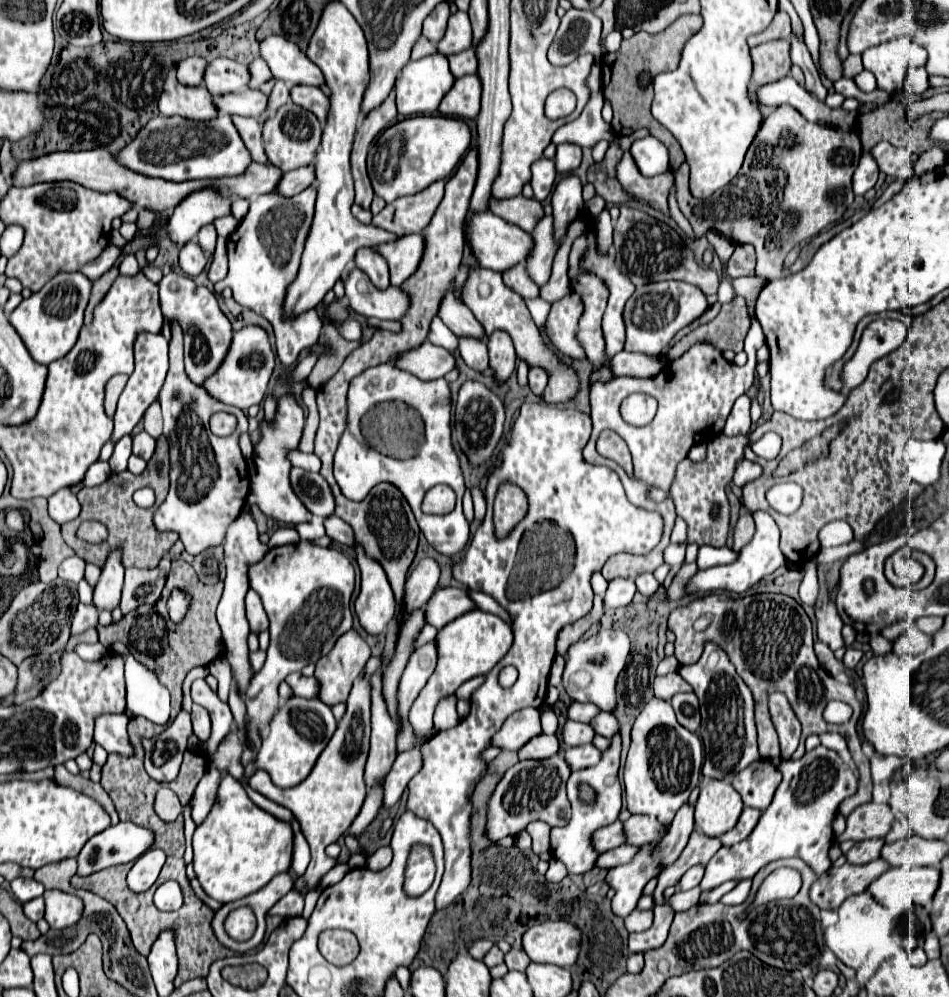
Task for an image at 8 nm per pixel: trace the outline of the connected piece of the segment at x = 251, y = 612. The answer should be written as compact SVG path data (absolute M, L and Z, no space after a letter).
M252 589L246 595L246 615L248 615L248 621L250 621L250 629L254 633L260 633L260 631L268 629L268 617L266 617L266 611L262 607L260 595Z

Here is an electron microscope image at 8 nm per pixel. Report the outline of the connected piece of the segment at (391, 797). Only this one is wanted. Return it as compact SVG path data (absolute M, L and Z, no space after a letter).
M412 749L410 753L402 753L402 757L396 757L390 773L386 775L384 783L384 807L392 807L402 797L410 777L422 767L422 761L418 757L418 749Z

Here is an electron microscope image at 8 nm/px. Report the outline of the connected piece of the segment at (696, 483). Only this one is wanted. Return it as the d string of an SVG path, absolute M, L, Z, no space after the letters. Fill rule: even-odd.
M736 435L736 437L714 437L706 443L706 459L696 463L688 457L678 463L676 477L668 489L668 497L676 505L678 517L682 517L688 523L688 541L698 545L712 545L712 547L724 547L728 537L728 523L730 523L730 507L726 499L726 485L732 481L736 461L742 459L742 449L746 447L748 437ZM718 507L718 515L712 515L712 509Z

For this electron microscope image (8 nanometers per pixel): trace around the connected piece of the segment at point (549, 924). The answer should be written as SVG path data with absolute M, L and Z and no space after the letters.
M544 921L522 935L522 947L534 963L570 967L578 957L578 933L566 921Z

